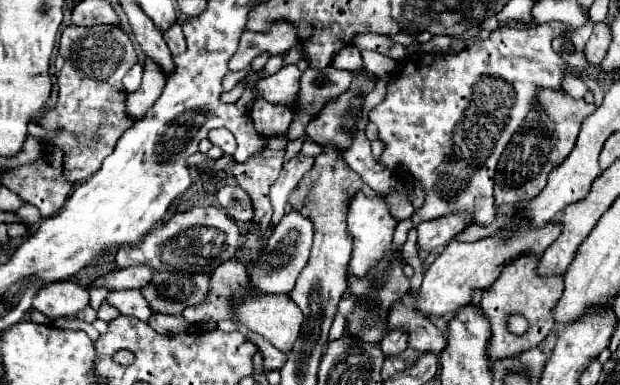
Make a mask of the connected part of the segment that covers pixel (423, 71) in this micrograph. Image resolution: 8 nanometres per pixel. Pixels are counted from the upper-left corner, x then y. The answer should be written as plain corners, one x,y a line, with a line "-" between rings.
545,23
545,25
537,25
533,29
517,29
517,27
509,27
509,25
503,25
501,29
493,31
489,39
477,43
477,45
471,45
459,53
443,53
443,55
427,55
427,59
419,57
419,59
407,59
405,65
403,65
403,71
399,75
393,77
393,81
389,83
389,91
387,91
387,97
383,101
383,105
377,105
373,111
371,111
371,123
377,125
379,129
379,139
383,141
385,145
385,151
381,155
381,163
387,165
389,169
397,171
401,167
405,167
411,177
417,177
421,179
423,183
423,189
427,193
427,199
425,199
425,205
421,209
417,209
411,219
413,219
413,225
419,225
423,221
429,221
429,219
435,219
435,217
441,217
445,215
447,211
473,211
473,217
477,219
477,223
491,223
495,219
495,203
493,203
493,175
495,175
495,167
497,167
497,159
501,157
501,151
505,149
505,143
509,143
513,131
517,131
517,127
521,127
525,115
529,113
531,105
533,105
533,99
537,97
537,87
553,87
553,89
561,89
561,79
563,79
563,73
565,69
569,69
569,65
553,51
553,39
557,37
563,37
567,39
569,31
561,31
561,27
557,27
557,23

